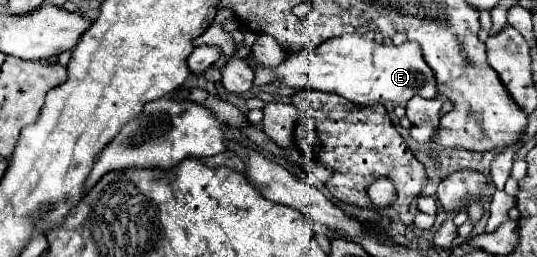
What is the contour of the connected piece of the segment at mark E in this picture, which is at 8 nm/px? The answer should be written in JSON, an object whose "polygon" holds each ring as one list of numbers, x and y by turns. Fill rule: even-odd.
{"polygon":[[372,33,340,35,310,51,300,49,296,53,290,53,286,55,284,63,276,67,254,65,252,69,254,85,270,85,276,81,292,89,316,89,324,93,336,93,356,105,374,105,380,103,380,99,394,105,404,105,414,95,426,99,438,95,434,73,426,65,418,43,406,41,400,47,382,45,372,37]]}

